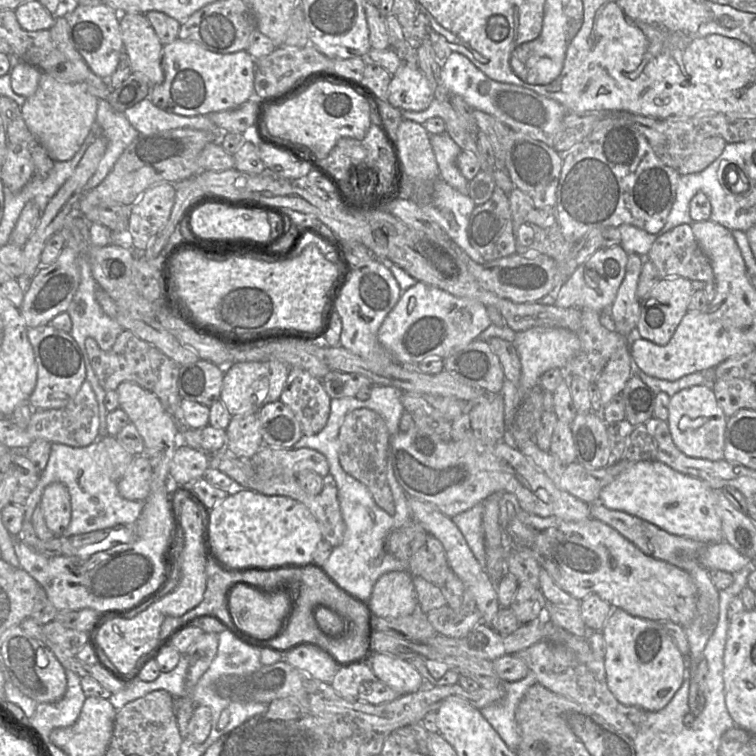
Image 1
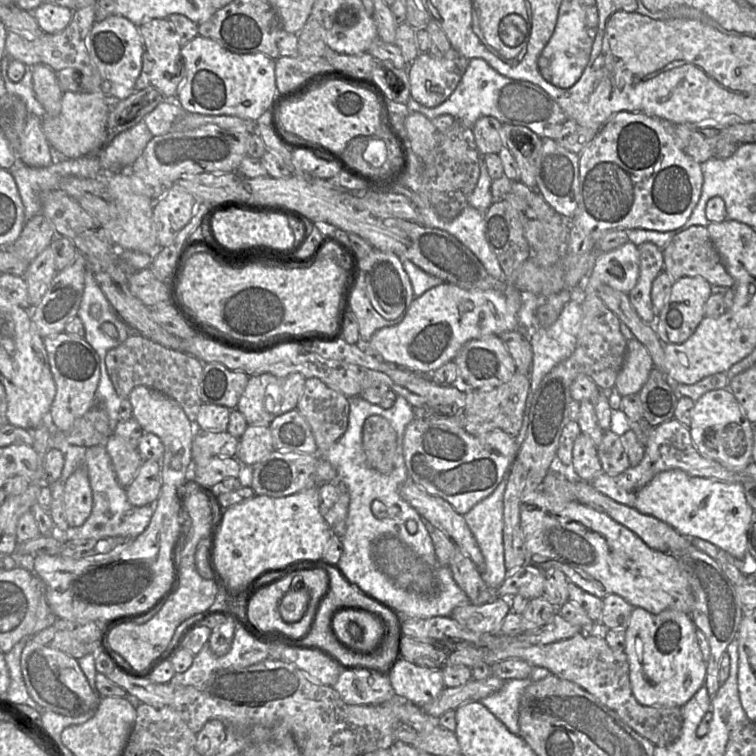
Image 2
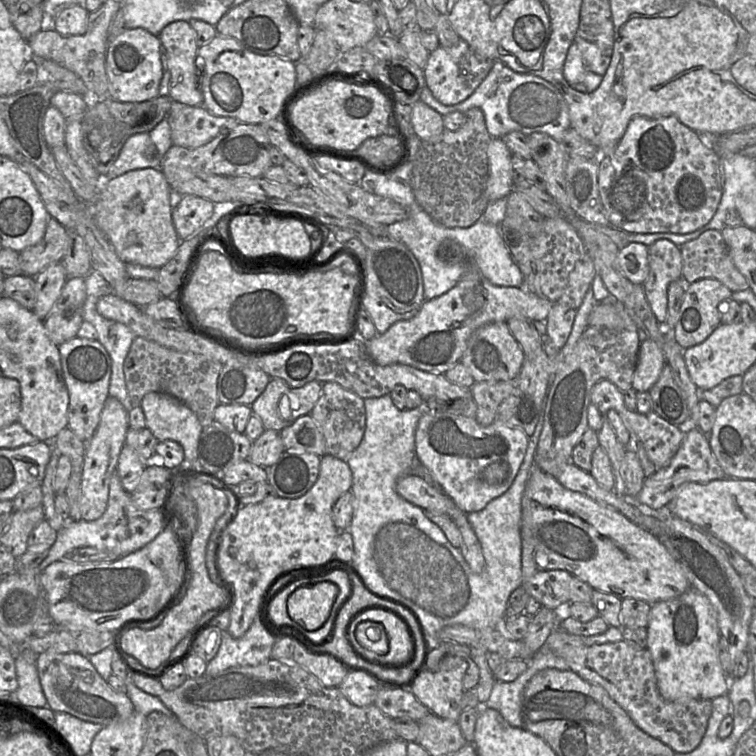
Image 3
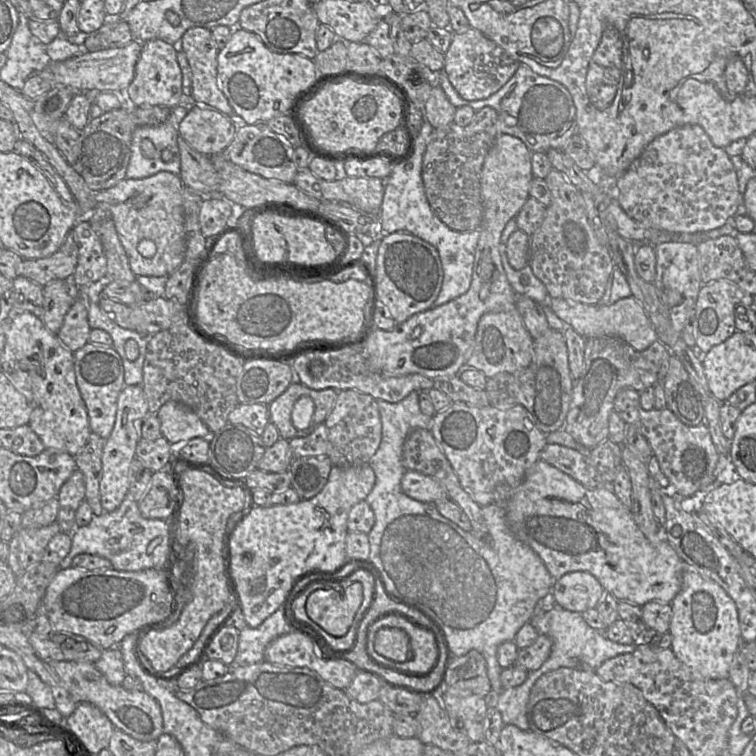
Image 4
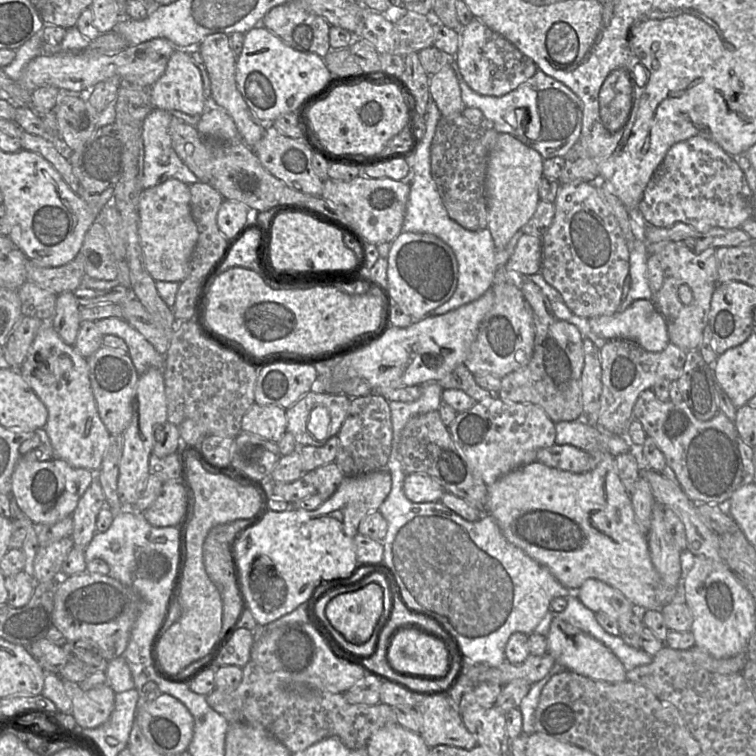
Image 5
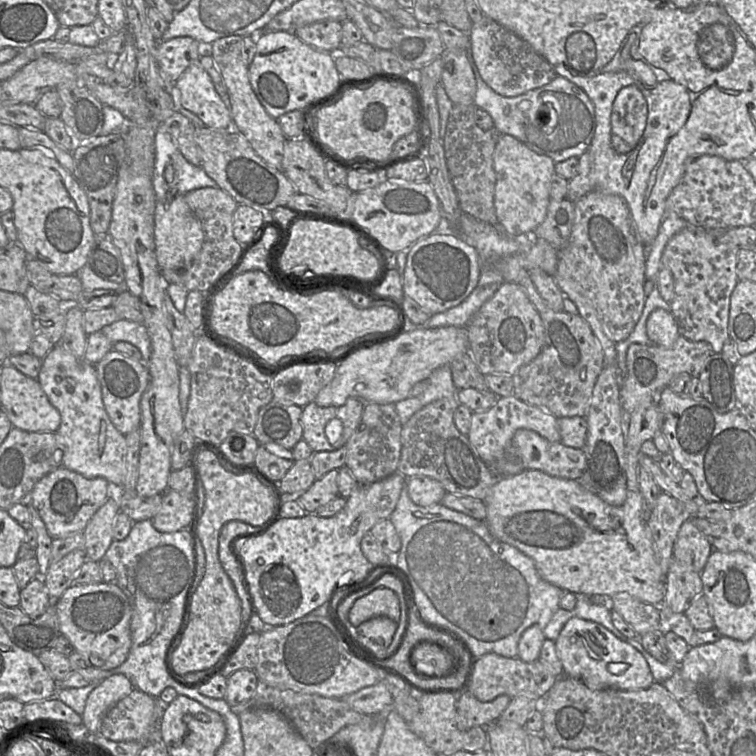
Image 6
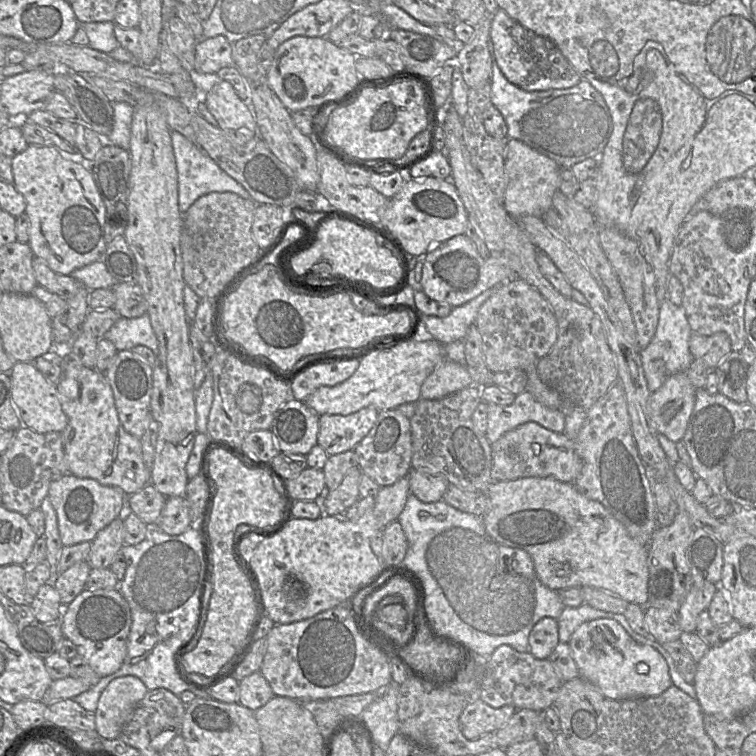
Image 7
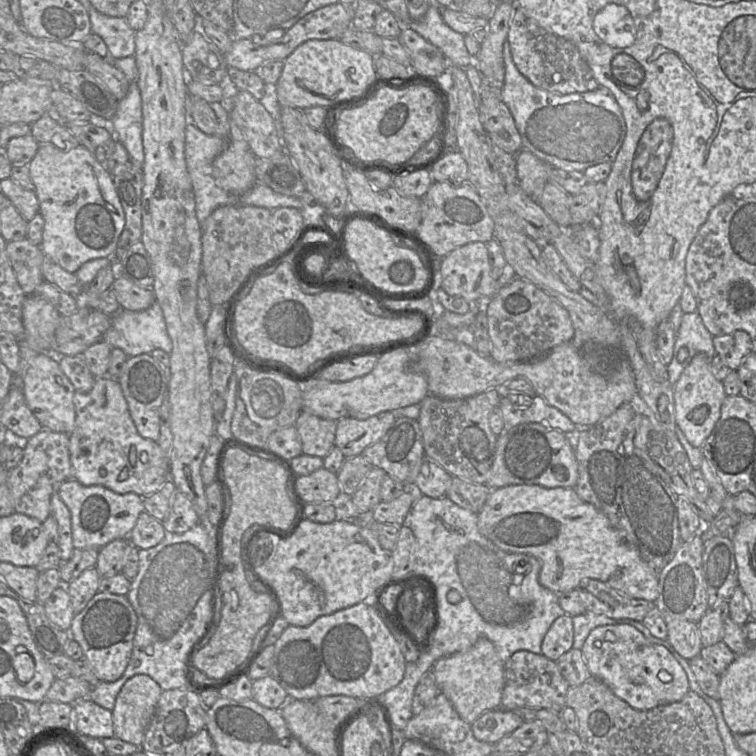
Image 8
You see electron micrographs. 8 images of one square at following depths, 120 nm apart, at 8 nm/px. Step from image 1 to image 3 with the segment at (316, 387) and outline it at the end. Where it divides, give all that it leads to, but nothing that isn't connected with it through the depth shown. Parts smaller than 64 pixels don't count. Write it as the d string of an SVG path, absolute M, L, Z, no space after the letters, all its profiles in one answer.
M325 382L321 395L309 415L322 432L326 455L347 461L364 436L366 426L364 399L335 382Z

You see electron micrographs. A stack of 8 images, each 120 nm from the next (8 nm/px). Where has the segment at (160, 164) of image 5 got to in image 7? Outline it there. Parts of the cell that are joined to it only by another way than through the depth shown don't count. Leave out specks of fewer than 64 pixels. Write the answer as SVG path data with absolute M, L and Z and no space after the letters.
M171 132L178 182L179 210L185 214L201 196L212 192L231 192L245 200L252 200L248 192L233 178L227 175L201 148L179 132Z

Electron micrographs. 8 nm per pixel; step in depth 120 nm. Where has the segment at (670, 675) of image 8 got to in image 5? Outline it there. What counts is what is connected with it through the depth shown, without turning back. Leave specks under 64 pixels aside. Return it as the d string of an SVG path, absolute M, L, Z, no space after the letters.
M554 618L547 637L548 652L558 663L579 675L609 683L627 681L627 670L619 658L603 643L574 627L568 622Z

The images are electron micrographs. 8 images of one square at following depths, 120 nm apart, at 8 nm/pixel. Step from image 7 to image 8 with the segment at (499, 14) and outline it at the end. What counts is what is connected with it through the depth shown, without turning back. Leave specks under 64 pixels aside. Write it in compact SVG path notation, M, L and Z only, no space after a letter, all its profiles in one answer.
M516 9L510 20L506 41L509 43L512 60L518 71L540 89L569 94L592 91L600 87L573 42L548 32L520 9Z

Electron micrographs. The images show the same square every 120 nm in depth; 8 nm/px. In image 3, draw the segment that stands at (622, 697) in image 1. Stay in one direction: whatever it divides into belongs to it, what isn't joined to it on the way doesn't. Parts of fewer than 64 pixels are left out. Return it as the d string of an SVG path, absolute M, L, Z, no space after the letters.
M689 588L676 598L652 604L646 629L647 649L652 657L659 693L664 699L668 701L712 700L727 695L730 677L725 675L720 663L720 634L716 612L705 595Z

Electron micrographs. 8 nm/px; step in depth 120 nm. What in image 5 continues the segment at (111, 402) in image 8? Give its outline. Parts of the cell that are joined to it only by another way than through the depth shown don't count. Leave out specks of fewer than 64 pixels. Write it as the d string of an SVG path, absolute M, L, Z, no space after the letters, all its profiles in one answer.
M50 321L40 326L19 373L34 390L48 411L45 426L54 457L72 467L97 472L109 447L110 433L102 422L93 396L86 358L59 337Z

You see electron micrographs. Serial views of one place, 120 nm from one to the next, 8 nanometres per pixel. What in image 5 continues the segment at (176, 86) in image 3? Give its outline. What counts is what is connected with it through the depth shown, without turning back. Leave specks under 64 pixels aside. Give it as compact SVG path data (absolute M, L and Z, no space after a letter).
M224 33L208 35L198 44L198 46L198 52L202 56L210 79L211 98L217 105L225 109L234 120L242 141L251 148L255 147L262 139L267 125L273 124L263 124L255 119L250 108L239 92L235 79L238 54L236 54L231 48L228 35Z

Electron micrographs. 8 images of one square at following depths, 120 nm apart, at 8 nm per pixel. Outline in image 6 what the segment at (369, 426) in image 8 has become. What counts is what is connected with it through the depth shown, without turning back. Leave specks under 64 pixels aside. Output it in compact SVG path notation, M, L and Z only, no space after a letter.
M349 398L339 407L320 407L311 402L303 407L300 422L303 428L302 439L314 452L334 451L346 445L358 425L364 410L364 402Z

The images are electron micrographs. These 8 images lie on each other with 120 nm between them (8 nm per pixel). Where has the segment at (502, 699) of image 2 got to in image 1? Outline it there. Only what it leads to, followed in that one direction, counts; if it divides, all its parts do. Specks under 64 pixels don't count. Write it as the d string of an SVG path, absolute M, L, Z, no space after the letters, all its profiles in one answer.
M529 671L522 680L502 683L506 693L503 700L480 711L506 745L512 751L517 751L520 733L516 722L516 709L526 691L536 683L536 677Z

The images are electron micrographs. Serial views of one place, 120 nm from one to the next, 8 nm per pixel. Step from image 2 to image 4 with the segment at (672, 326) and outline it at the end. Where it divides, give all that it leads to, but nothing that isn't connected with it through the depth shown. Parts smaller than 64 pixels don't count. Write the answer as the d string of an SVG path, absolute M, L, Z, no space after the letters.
M716 280L703 285L697 297L694 315L690 320L695 347L706 353L712 347L721 344L736 332L735 308L739 305L754 307L753 296L741 290L733 282Z

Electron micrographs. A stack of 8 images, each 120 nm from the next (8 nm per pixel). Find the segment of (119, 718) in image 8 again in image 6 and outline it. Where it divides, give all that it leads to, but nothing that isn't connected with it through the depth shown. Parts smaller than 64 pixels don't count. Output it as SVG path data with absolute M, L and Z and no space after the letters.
M114 674L102 680L89 694L81 714L83 724L94 734L100 734L103 718L121 699L135 689L124 674Z

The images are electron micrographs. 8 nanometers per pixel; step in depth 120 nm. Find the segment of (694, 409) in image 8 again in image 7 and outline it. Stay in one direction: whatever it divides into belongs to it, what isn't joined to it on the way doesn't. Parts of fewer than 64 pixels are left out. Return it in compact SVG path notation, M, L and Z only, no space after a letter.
M684 372L669 376L648 399L646 414L651 430L675 443L681 442L695 405L696 391Z

